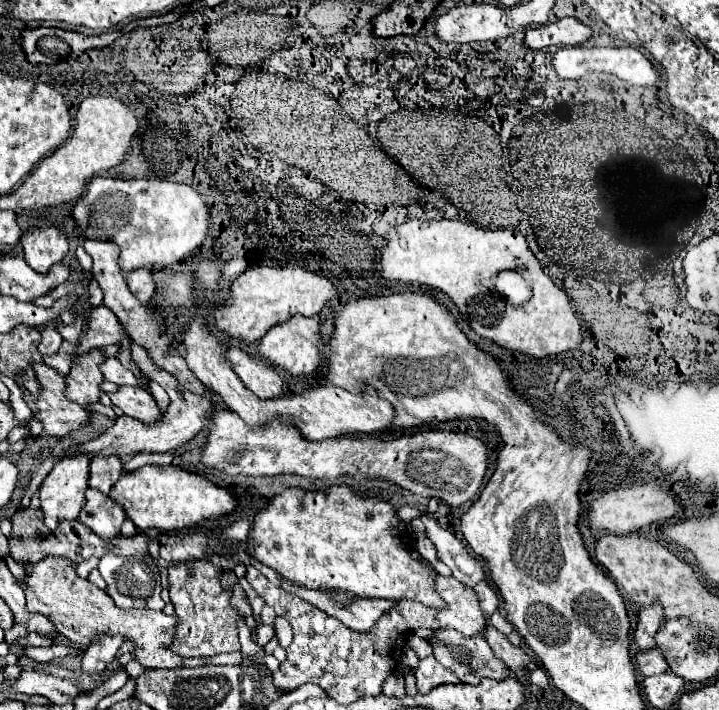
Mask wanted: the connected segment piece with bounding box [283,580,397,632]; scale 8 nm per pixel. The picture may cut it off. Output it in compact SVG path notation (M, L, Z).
M287 580L283 582L283 588L301 596L303 600L309 600L317 608L323 608L327 614L339 618L347 628L353 628L357 632L369 632L373 628L373 624L377 624L377 620L385 612L389 612L391 608L397 606L397 602L393 602L393 600L369 600L369 598L367 600L357 598L353 604L341 604L341 602L331 600L325 592L297 588L297 586L289 584Z

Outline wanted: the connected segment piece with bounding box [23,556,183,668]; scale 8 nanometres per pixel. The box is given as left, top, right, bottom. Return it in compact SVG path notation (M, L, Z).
M45 556L45 560L33 562L25 566L27 578L25 582L25 596L29 612L41 612L47 616L57 630L75 644L83 644L87 648L97 632L109 634L123 634L127 640L135 642L135 660L143 666L151 668L177 668L181 664L181 656L167 650L167 644L173 636L175 616L167 616L157 610L123 610L115 606L113 598L93 586L89 580L81 578L75 570L75 564L69 564L63 556Z

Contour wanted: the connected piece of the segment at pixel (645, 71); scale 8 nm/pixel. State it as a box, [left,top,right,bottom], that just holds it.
[551,46,659,86]

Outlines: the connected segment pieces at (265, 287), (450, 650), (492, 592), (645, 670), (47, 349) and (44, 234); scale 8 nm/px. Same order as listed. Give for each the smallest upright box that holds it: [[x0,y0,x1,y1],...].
[[215,266,337,342],[431,628,511,684],[473,580,499,616],[635,648,669,676],[39,328,63,356],[21,226,69,272]]

